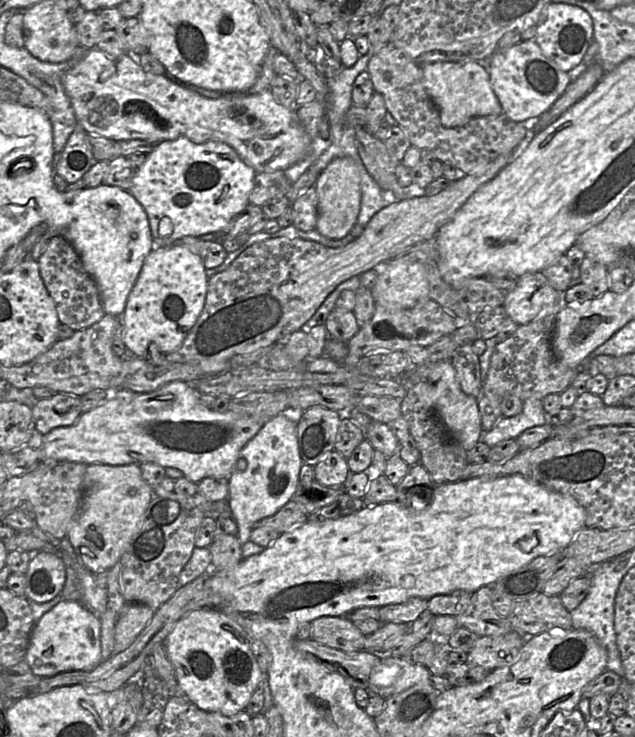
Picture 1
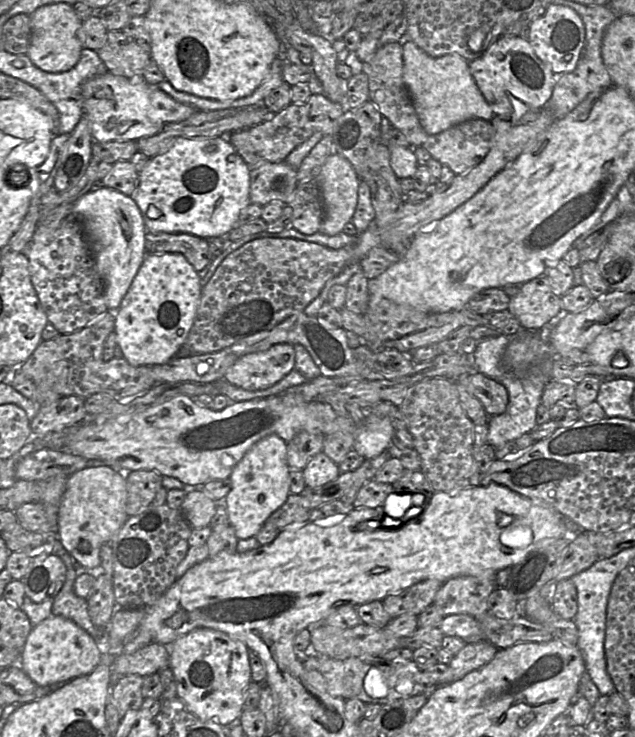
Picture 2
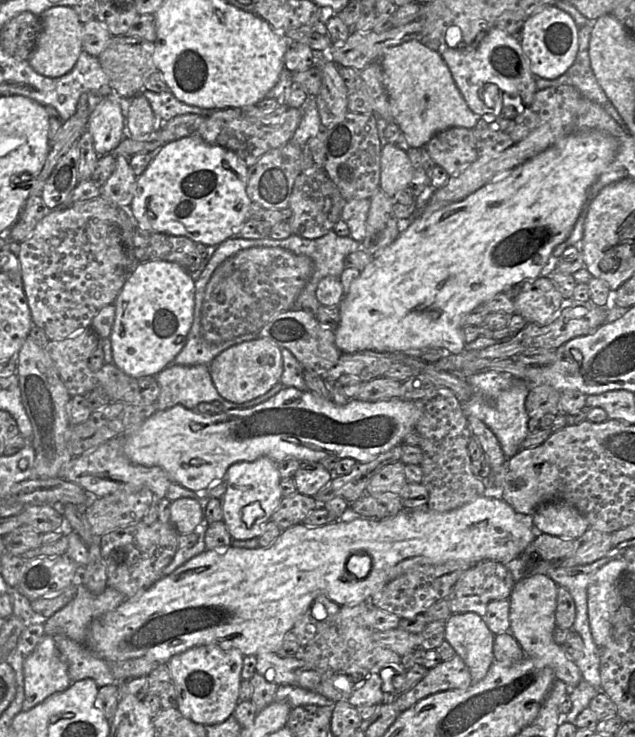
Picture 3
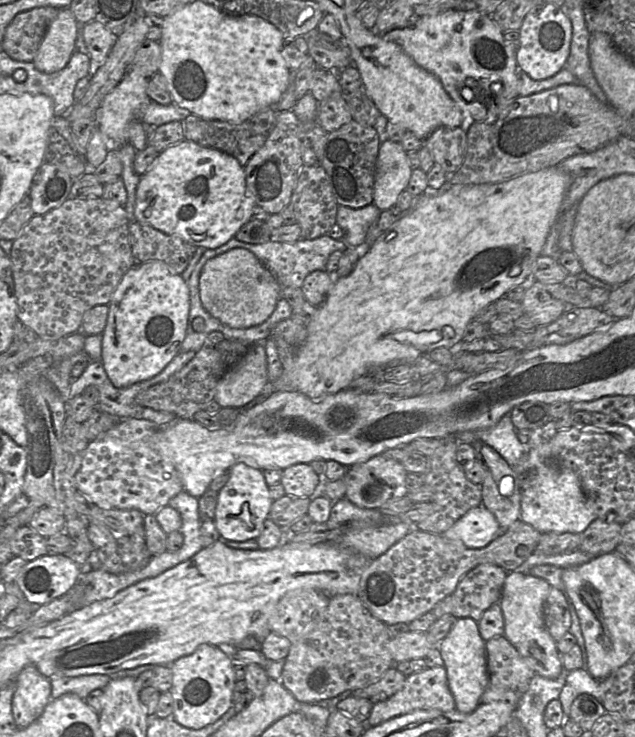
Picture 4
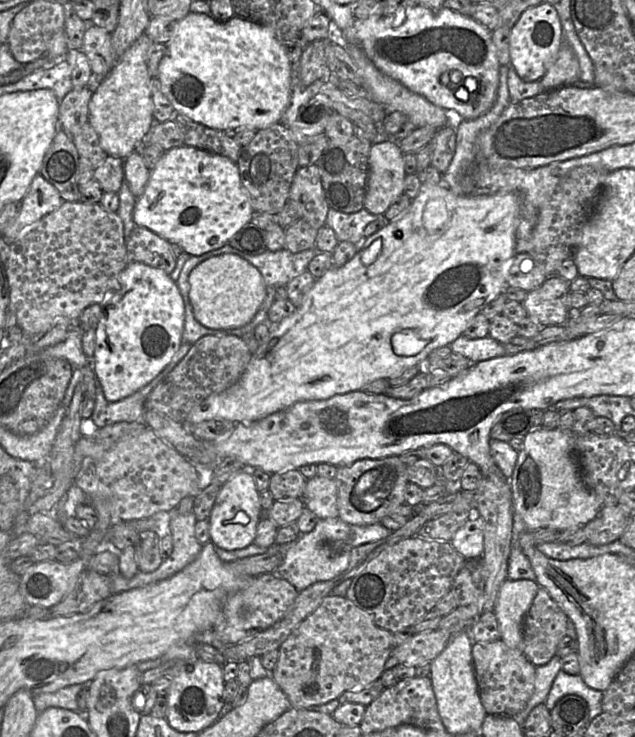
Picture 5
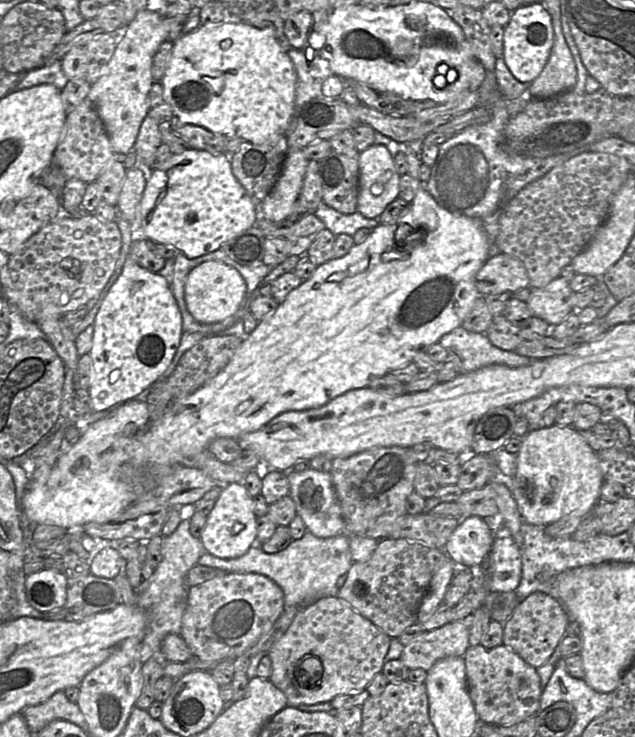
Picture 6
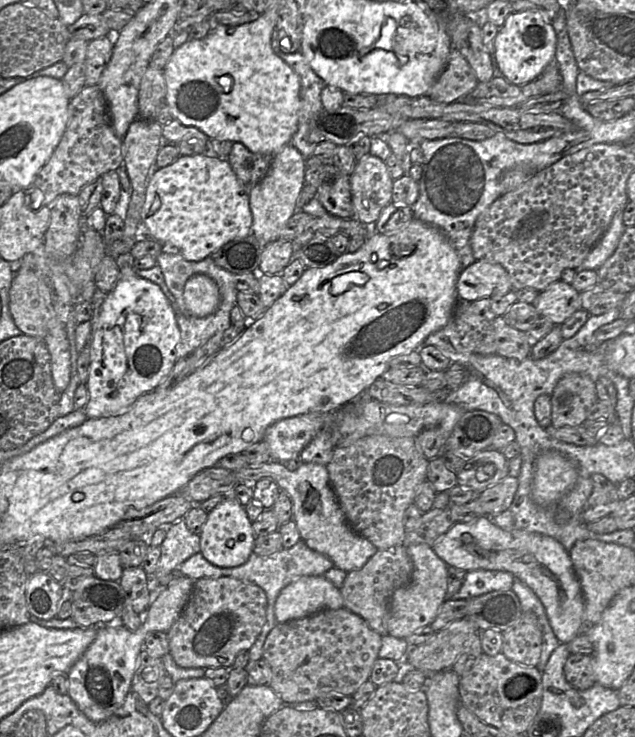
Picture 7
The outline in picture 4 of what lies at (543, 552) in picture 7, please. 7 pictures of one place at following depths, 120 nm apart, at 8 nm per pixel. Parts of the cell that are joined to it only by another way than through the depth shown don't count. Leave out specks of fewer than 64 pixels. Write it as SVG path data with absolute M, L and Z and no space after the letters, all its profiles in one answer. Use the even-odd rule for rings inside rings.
M479 505L470 509L442 536L461 542L466 548L480 549L501 533L495 516L487 508Z

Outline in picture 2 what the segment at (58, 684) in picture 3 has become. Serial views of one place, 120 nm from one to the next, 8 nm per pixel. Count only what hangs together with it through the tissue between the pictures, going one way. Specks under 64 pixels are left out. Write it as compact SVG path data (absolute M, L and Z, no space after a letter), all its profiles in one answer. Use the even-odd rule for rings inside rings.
M51 615L30 632L19 666L39 686L66 683L91 673L102 661L102 645L74 621Z

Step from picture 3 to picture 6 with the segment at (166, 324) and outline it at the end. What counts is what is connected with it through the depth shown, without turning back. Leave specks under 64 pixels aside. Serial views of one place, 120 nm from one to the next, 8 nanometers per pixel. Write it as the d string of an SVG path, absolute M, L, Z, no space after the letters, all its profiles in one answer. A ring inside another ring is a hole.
M129 254L120 276L103 299L93 326L89 412L112 409L116 404L134 399L143 390L150 388L169 367L183 333L181 312L172 292L172 284L169 285L159 273L140 267Z

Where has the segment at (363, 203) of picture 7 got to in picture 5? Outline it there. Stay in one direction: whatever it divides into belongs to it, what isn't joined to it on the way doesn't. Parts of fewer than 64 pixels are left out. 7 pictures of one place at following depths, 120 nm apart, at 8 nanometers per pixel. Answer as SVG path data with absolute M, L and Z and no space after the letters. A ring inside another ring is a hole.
M395 141L372 144L369 153L369 176L364 209L384 215L391 204L403 194L404 153Z

